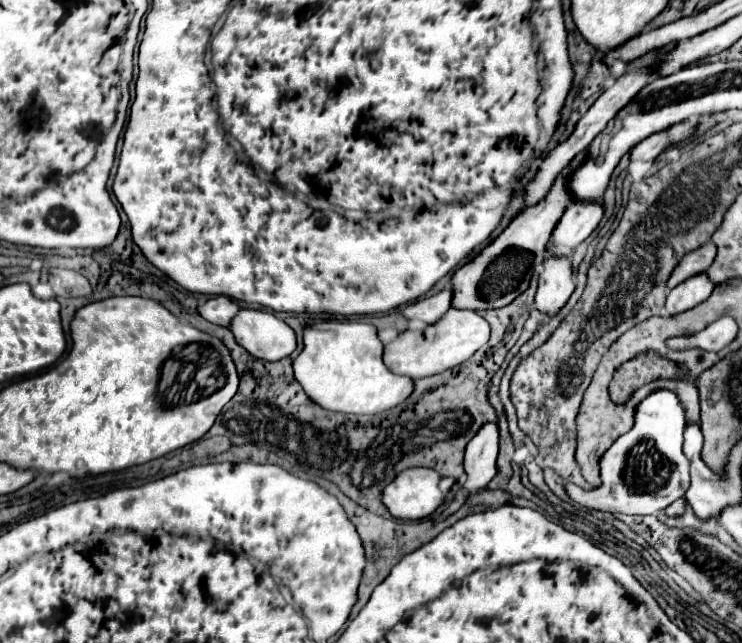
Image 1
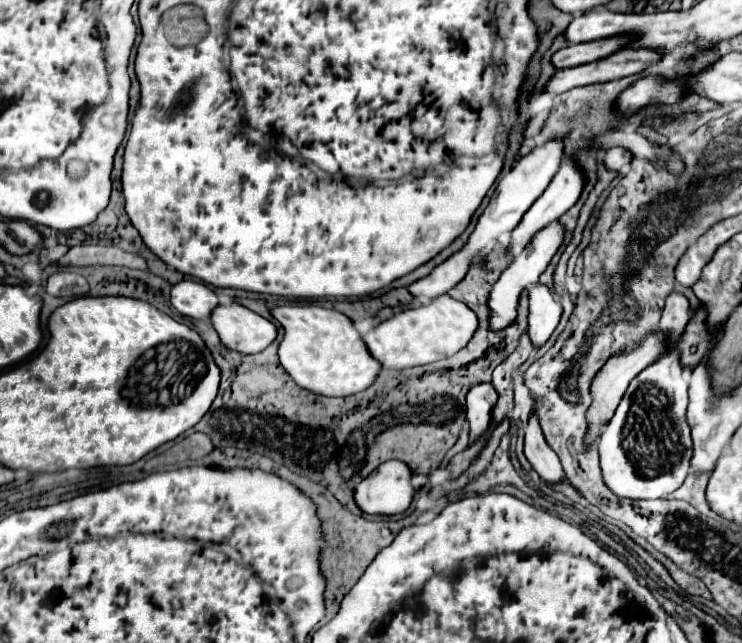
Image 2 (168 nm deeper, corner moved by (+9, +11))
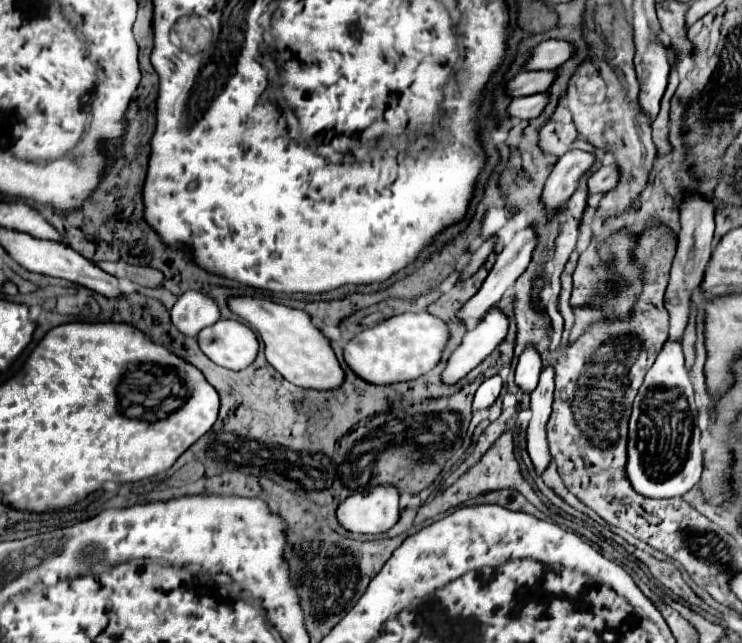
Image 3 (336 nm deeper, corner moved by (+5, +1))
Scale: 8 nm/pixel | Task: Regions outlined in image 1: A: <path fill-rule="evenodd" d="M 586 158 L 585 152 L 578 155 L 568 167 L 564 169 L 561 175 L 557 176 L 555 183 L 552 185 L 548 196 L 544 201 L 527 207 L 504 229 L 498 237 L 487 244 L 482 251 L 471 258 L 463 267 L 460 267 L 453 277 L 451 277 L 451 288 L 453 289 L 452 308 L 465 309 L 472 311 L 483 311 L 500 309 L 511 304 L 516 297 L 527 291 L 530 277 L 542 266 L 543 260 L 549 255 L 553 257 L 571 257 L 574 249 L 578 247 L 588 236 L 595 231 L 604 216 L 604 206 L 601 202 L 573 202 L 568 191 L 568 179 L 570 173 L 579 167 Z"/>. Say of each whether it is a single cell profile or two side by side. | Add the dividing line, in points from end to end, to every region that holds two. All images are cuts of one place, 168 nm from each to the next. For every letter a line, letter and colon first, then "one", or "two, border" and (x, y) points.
A: two, border (572, 201), (563, 210), (551, 231), (546, 243), (546, 252), (548, 254)

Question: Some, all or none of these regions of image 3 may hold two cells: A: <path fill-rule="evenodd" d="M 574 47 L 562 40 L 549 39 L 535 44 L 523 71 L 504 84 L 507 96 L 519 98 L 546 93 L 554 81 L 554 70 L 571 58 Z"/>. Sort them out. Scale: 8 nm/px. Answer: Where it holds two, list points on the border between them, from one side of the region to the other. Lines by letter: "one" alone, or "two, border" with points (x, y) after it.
A: two, border (523, 71), (538, 70), (553, 71)

